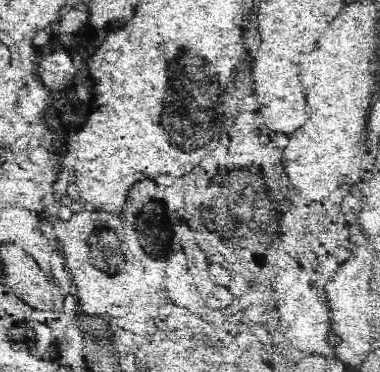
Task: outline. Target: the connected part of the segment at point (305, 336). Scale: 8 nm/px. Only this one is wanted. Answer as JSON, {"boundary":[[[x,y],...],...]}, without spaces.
{"boundary":[[[288,266],[278,272],[274,280],[274,302],[278,308],[278,316],[284,328],[284,334],[288,342],[300,350],[300,352],[312,352],[312,354],[328,354],[328,330],[330,330],[330,318],[328,318],[328,306],[316,298],[312,288],[298,278],[298,268]]]}

